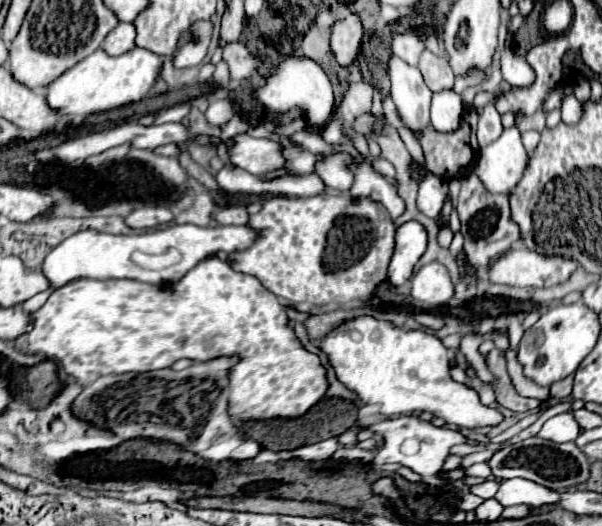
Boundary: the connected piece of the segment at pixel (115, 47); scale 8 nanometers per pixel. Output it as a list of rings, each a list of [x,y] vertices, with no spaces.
[[[120,24],[116,26],[104,40],[102,48],[110,54],[110,56],[120,56],[124,52],[130,52],[136,48],[136,28],[134,24]]]

